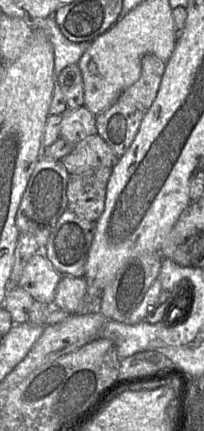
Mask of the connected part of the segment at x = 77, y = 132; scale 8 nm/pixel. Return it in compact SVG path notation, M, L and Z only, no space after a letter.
M85 106L68 108L61 116L60 137L71 145L97 133L96 116Z

